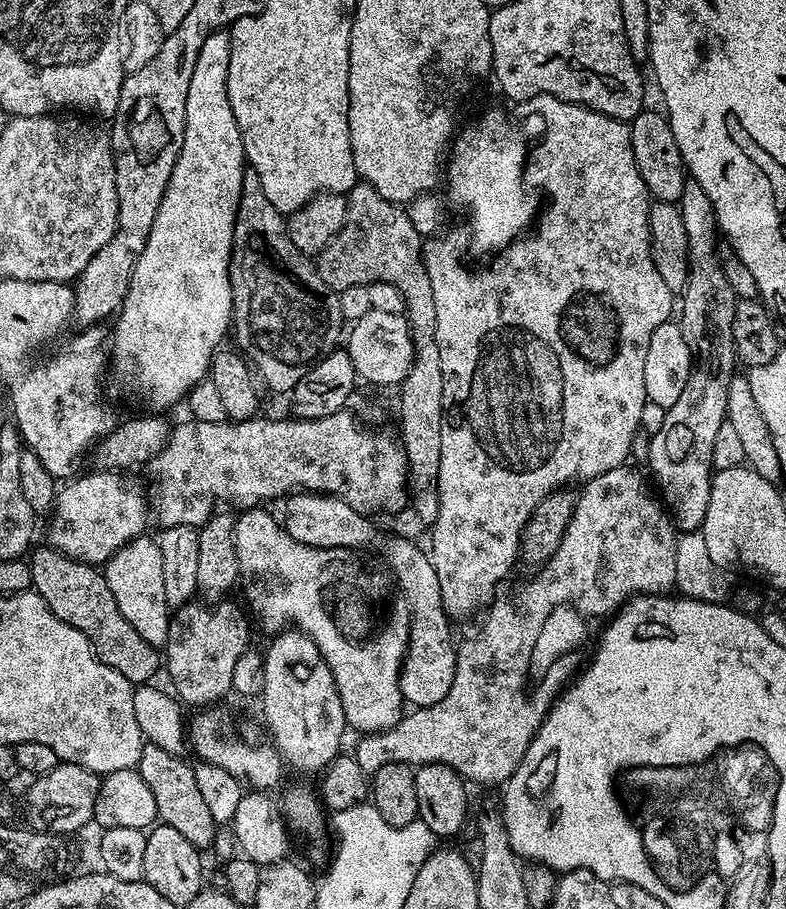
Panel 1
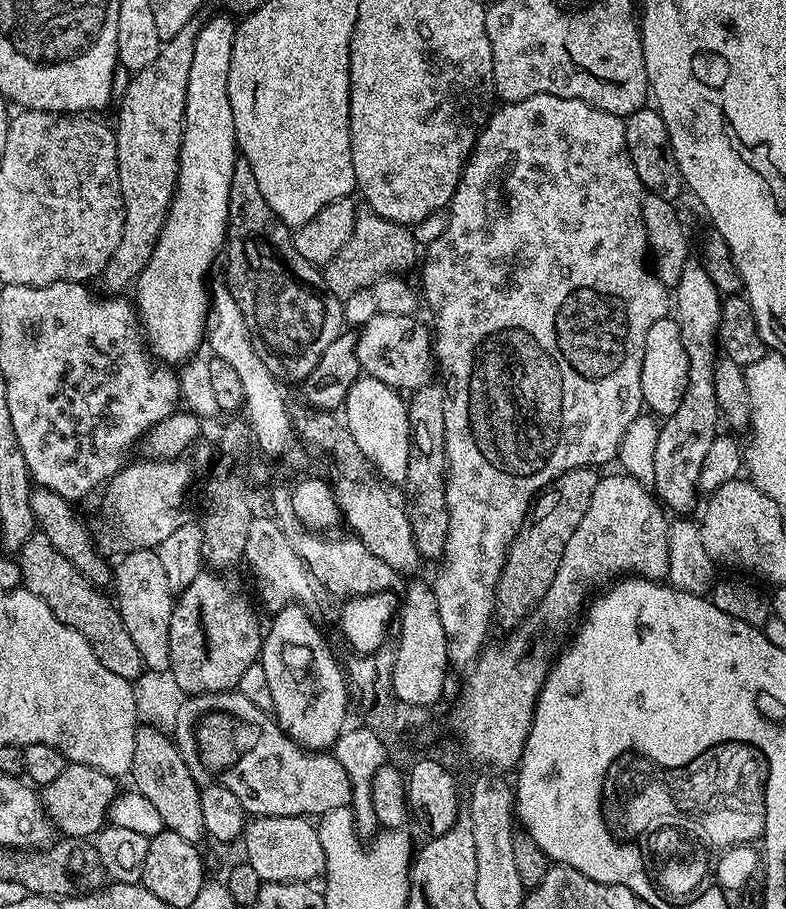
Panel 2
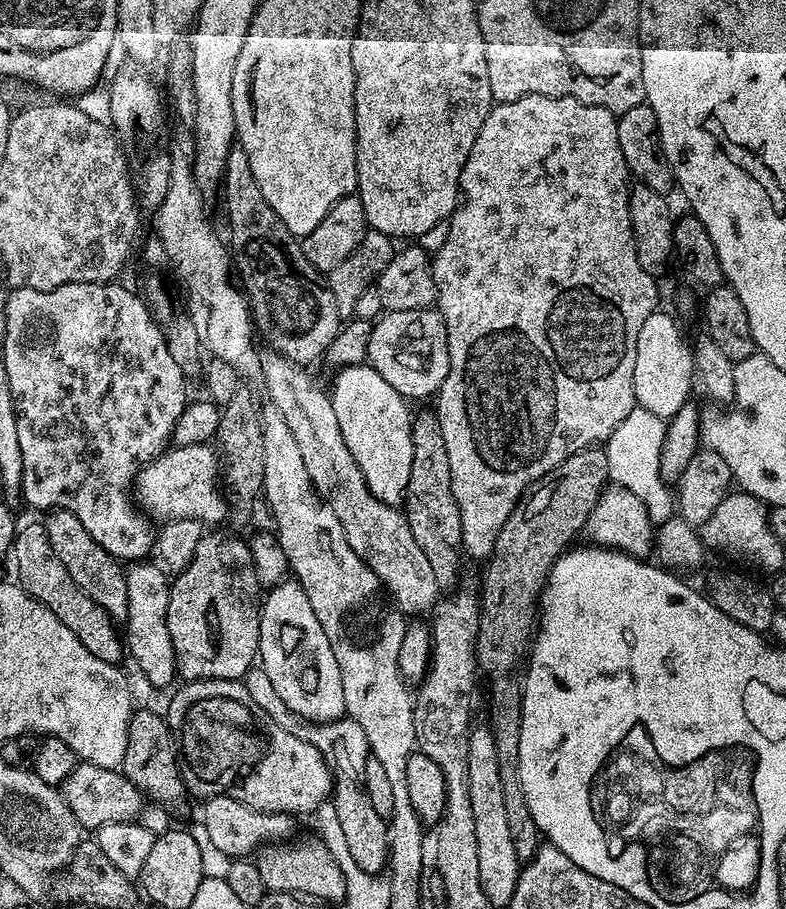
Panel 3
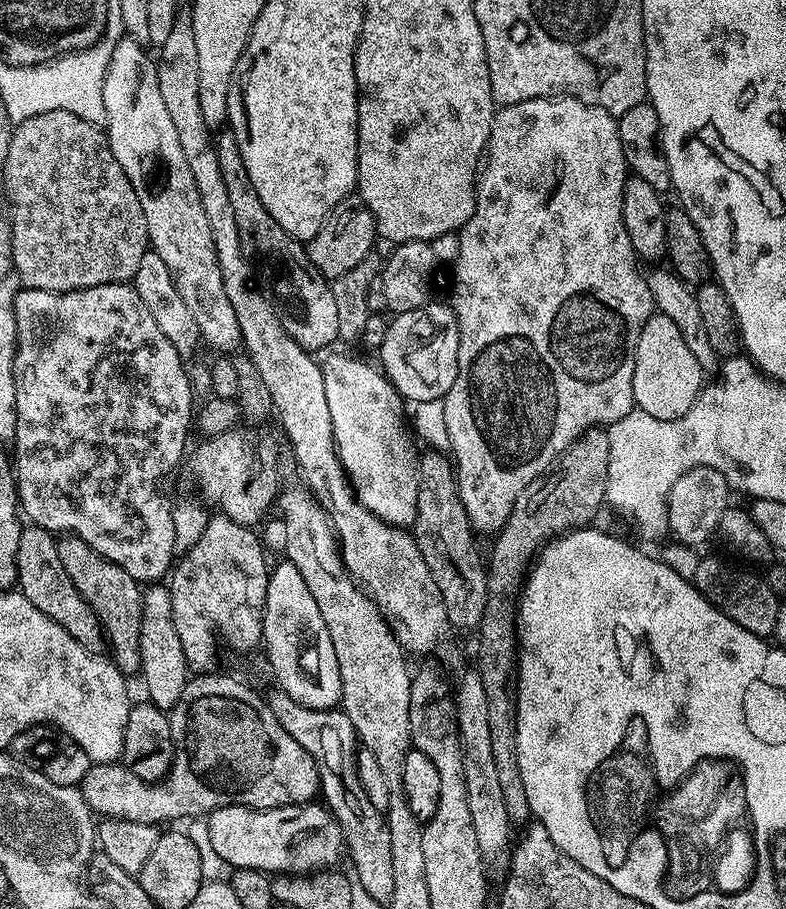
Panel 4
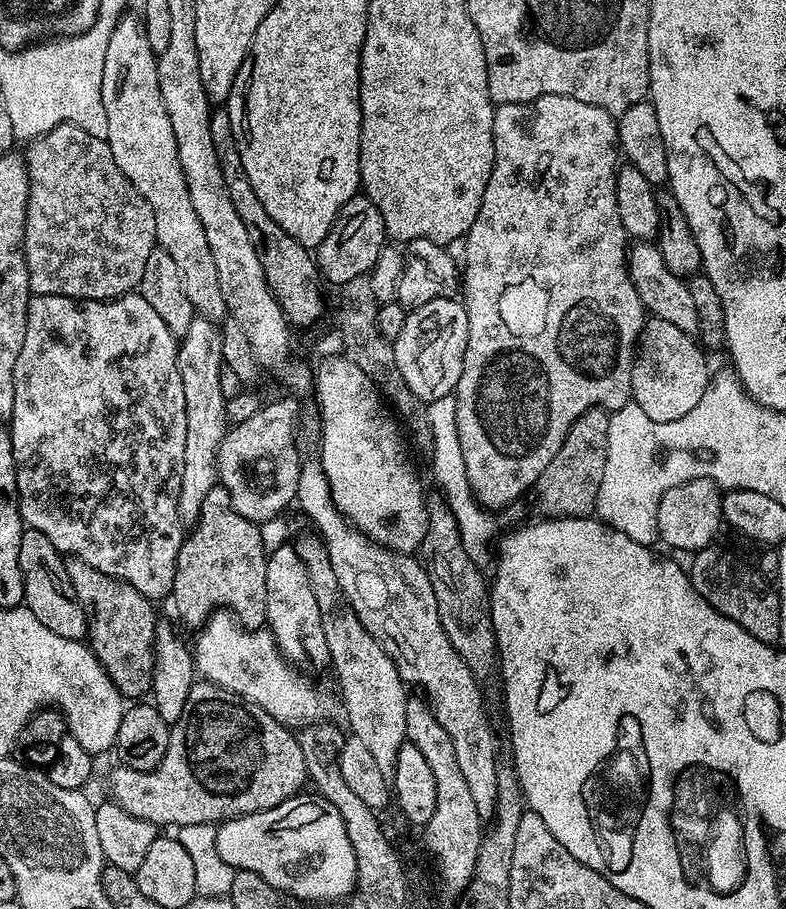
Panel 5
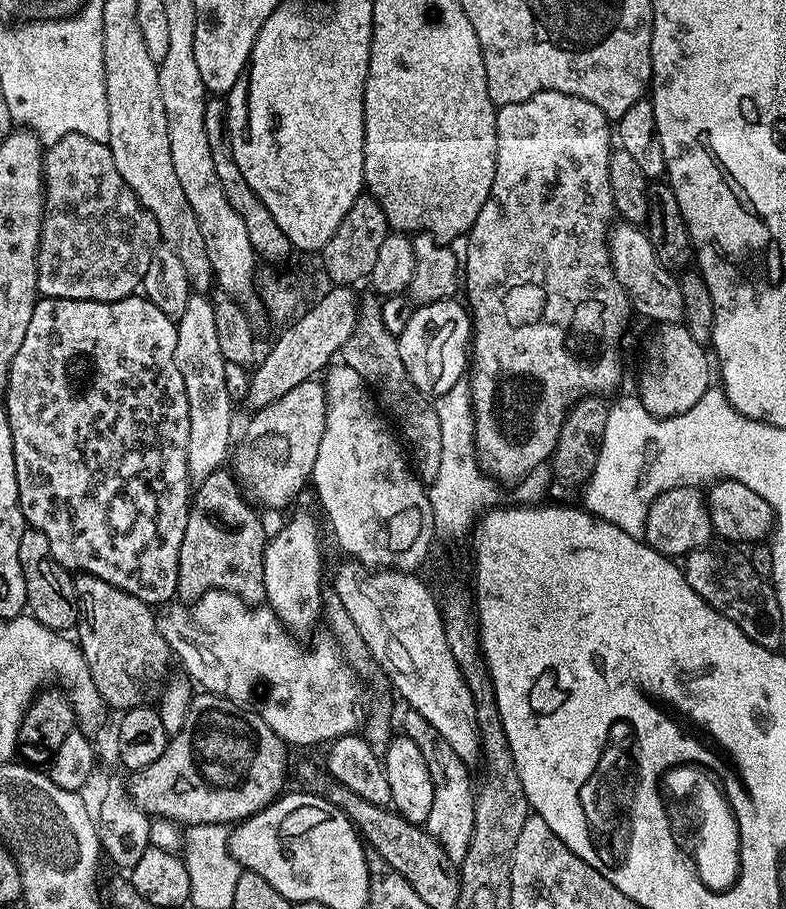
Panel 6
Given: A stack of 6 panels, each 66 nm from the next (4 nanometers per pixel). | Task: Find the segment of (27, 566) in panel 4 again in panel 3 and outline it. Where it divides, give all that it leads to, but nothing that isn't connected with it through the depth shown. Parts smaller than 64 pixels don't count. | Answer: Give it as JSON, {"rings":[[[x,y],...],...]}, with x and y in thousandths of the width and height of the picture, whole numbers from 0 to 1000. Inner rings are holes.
{"rings":[[[55,575],[36,576],[32,581],[29,578],[22,584],[18,595],[19,612],[22,634],[19,637],[25,646],[48,662],[57,664],[69,675],[69,680],[74,680],[79,689],[85,689],[89,697],[94,697],[94,702],[99,702],[99,706],[104,706],[104,711],[109,711],[109,715],[115,715],[120,724],[130,724],[130,728],[146,732],[154,729],[153,725],[159,725],[160,708],[154,696],[153,700],[148,696],[149,683],[142,682],[140,675],[135,675],[135,671],[130,671],[130,667],[120,662],[120,658],[108,653],[99,645],[99,640],[89,636],[89,631],[84,631],[84,623],[74,618]]]}

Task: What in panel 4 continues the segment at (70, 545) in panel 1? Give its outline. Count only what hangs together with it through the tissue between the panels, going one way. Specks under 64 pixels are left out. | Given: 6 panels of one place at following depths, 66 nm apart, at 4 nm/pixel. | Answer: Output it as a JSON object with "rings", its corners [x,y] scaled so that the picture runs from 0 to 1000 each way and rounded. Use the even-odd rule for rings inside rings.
{"rings":[[[296,473],[293,475],[284,475],[276,480],[266,480],[258,485],[260,490],[251,495],[244,502],[244,519],[249,523],[249,532],[254,536],[254,541],[271,554],[271,560],[279,561],[284,567],[290,568],[298,574],[304,576],[314,576],[317,579],[326,579],[326,575],[340,565],[341,562],[347,562],[349,556],[352,553],[354,547],[359,540],[359,531],[356,532],[356,506],[351,503],[351,493],[341,484],[324,484],[321,480],[314,480],[313,476],[305,475],[307,473]]]}

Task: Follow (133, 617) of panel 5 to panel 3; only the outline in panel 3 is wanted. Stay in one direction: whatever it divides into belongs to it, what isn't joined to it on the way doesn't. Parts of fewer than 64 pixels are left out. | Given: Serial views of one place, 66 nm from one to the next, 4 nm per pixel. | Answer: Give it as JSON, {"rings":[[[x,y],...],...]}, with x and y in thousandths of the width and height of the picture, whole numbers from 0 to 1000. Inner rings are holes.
{"rings":[[[66,561],[60,564],[60,568],[61,572],[55,573],[56,582],[74,618],[84,623],[84,631],[89,631],[89,636],[99,640],[102,648],[115,658],[120,658],[120,662],[125,662],[125,667],[130,667],[130,671],[135,671],[135,675],[140,675],[142,682],[162,683],[163,658],[159,622],[145,615],[135,605],[130,605],[130,601],[125,601],[125,596],[115,592],[109,579],[104,579],[104,574],[94,570],[94,565]]]}

